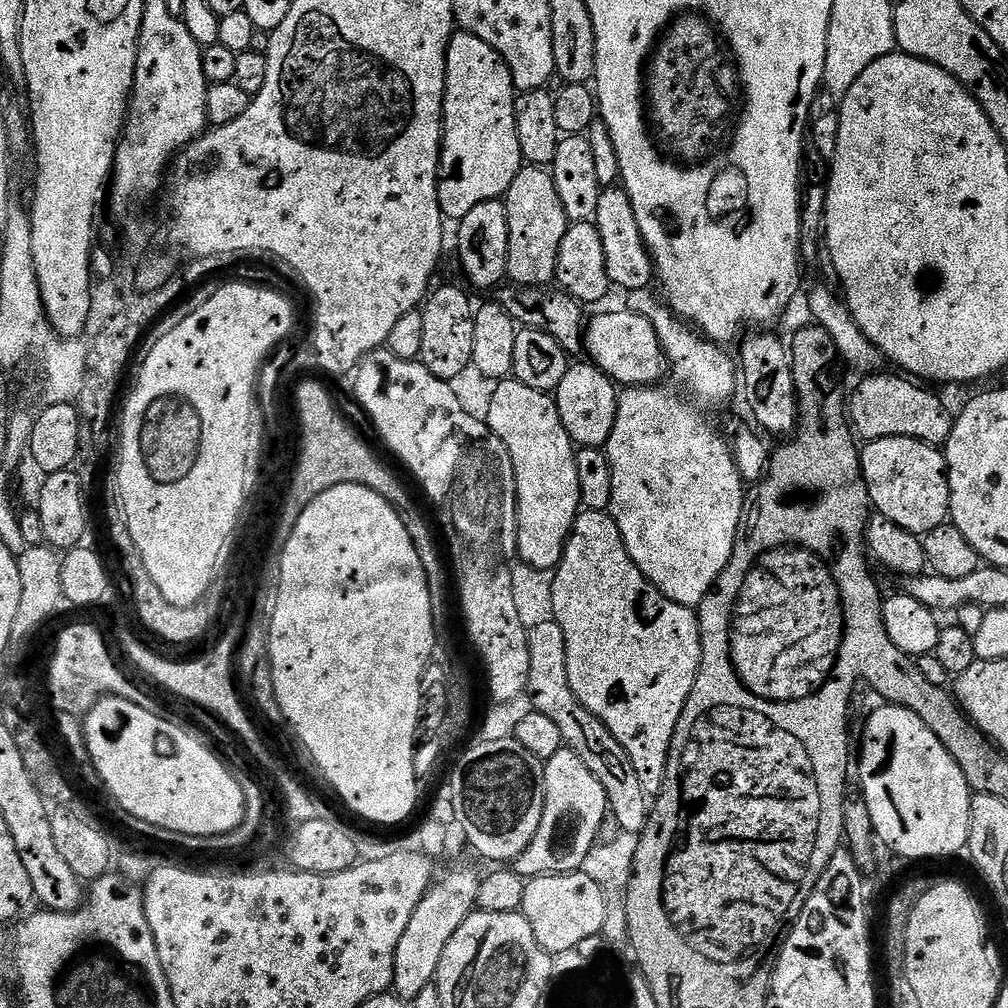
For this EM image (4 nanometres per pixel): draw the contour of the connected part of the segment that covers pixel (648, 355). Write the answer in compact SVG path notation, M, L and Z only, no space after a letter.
M600 312L587 321L582 341L587 359L620 386L656 386L666 376L666 361L652 323L637 312Z

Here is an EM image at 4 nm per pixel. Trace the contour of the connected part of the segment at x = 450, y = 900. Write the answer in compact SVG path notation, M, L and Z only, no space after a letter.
M456 868L441 880L439 877L422 902L418 902L418 910L414 910L414 918L410 918L410 926L406 926L406 934L402 934L402 942L398 942L394 958L392 988L401 1000L415 1002L418 994L434 983L446 942L450 942L458 926L462 926L462 922L466 922L468 915L476 908L481 879L481 873L476 873L472 868Z

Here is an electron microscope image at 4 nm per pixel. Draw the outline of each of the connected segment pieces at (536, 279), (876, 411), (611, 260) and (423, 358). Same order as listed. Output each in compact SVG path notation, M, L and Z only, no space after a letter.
M544 166L521 167L502 203L510 230L507 279L513 285L526 288L551 285L556 278L558 246L562 246L570 223L566 210L562 210L562 198L558 198L551 171Z
M900 374L880 375L865 375L861 379L864 381L850 392L850 422L855 435L864 442L901 436L921 440L923 444L933 446L947 444L952 433L954 412L951 412L934 393L927 392L924 389L927 387L911 379Z
M623 187L605 188L598 198L598 210L594 221L598 234L602 238L602 254L606 256L606 274L613 285L624 288L625 293L637 292L648 288L654 280L652 258L644 244L642 234L638 230L638 222L634 218L632 203Z
M436 288L429 291L422 305L422 350L418 360L430 370L434 378L449 382L456 382L456 379L472 368L472 355L474 354L474 318L476 308L472 300L460 288Z

